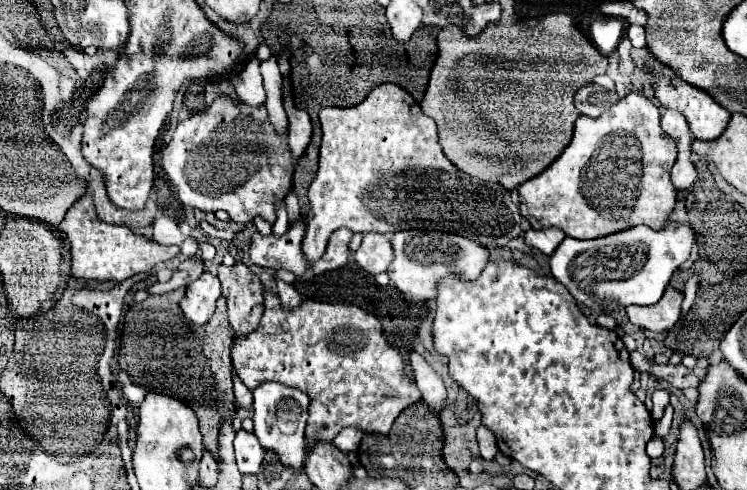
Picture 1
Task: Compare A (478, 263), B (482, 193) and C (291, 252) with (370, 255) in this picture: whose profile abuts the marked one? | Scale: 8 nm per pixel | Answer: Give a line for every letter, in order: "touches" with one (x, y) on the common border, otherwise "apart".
A: touches (393, 252)
B: touches (377, 232)
C: apart

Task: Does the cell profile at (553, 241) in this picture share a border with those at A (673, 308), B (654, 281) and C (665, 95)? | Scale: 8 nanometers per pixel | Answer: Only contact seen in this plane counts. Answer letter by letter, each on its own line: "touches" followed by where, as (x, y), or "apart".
A: apart
B: touches (557, 247)
C: apart

